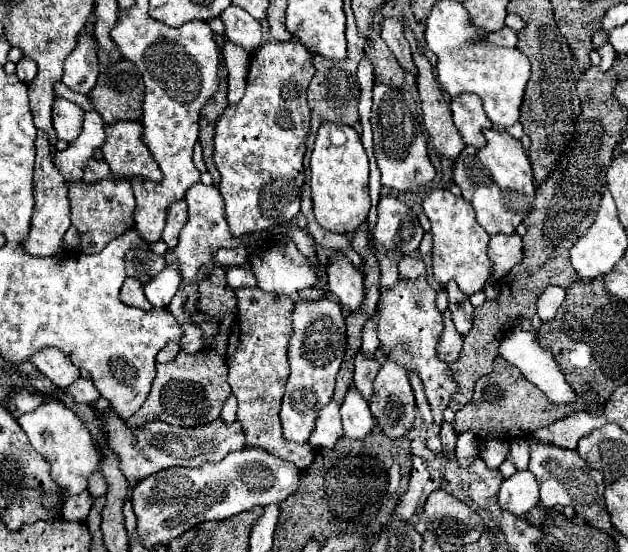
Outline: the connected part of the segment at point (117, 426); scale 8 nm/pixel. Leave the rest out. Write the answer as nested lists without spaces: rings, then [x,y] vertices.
[[[40,375],[31,377],[30,383],[37,390],[51,396],[56,396],[66,407],[70,407],[90,429],[92,441],[98,451],[112,451],[120,459],[120,471],[124,473],[128,483],[138,483],[140,479],[158,473],[160,469],[184,465],[184,467],[198,467],[204,461],[222,461],[228,453],[238,451],[244,447],[244,433],[238,421],[232,425],[224,425],[220,419],[204,425],[204,427],[176,427],[160,421],[146,423],[144,427],[136,427],[136,431],[130,431],[130,427],[114,413],[108,411],[100,415],[92,405],[88,403],[76,403],[68,393],[60,391],[47,377]]]

